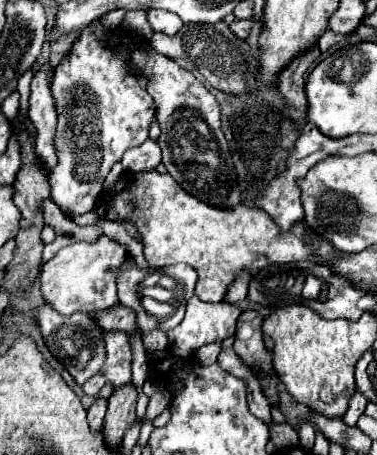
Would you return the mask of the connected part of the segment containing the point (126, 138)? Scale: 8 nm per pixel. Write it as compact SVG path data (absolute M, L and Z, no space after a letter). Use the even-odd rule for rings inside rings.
M89 28L73 44L69 56L55 68L51 92L57 104L57 154L59 166L49 174L51 200L67 216L81 216L95 208L101 184L123 152L149 138L149 124L155 118L153 98L145 90L145 78L129 72L129 52L145 40L123 32L115 48L99 42Z

